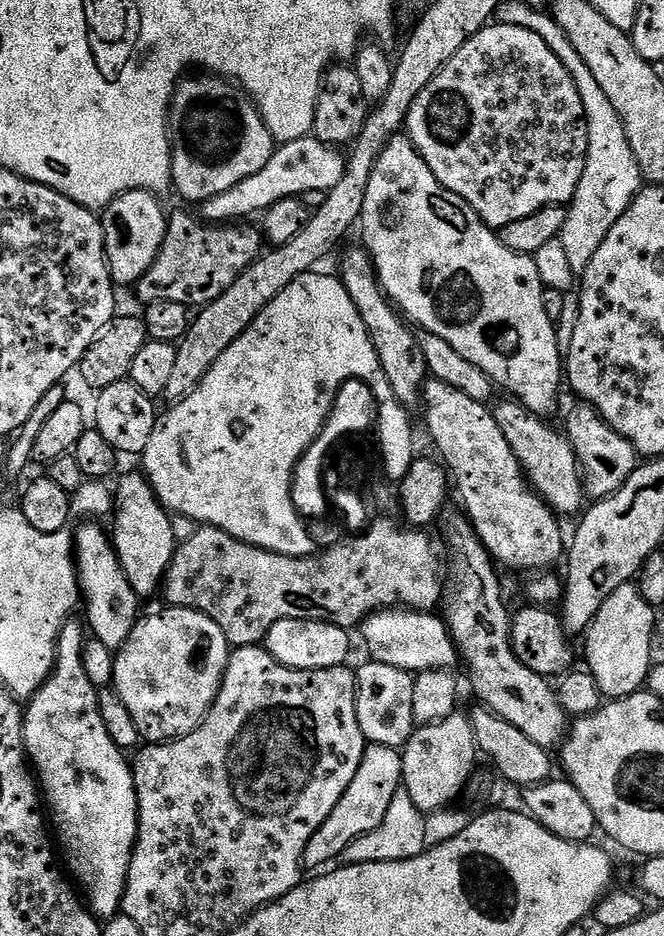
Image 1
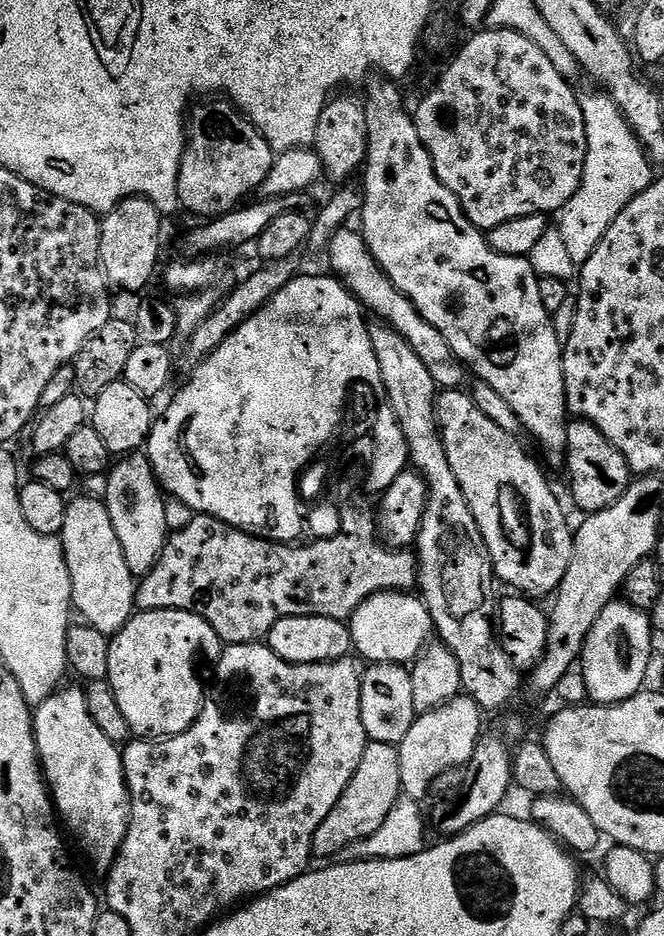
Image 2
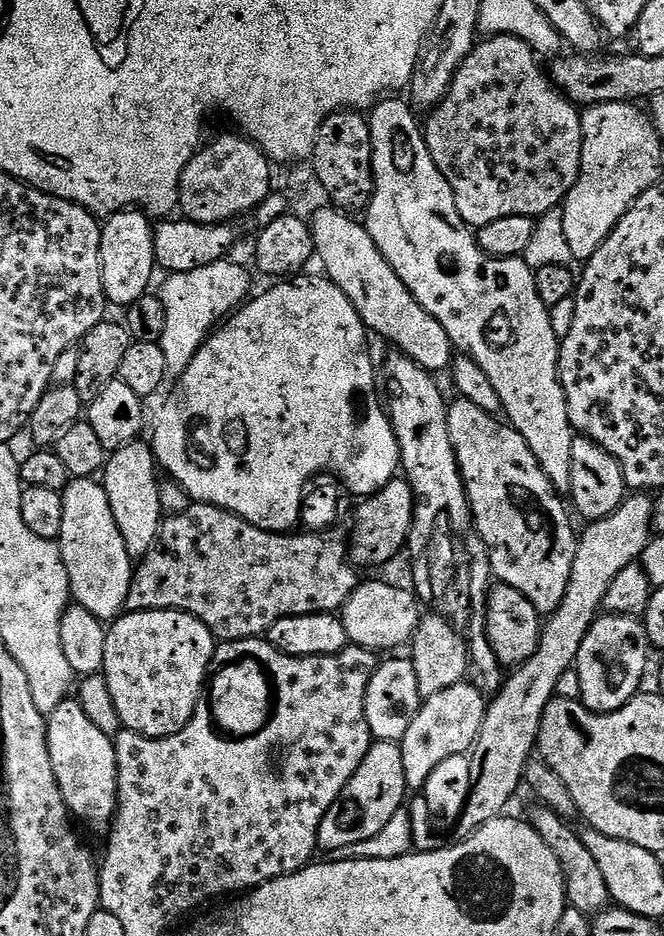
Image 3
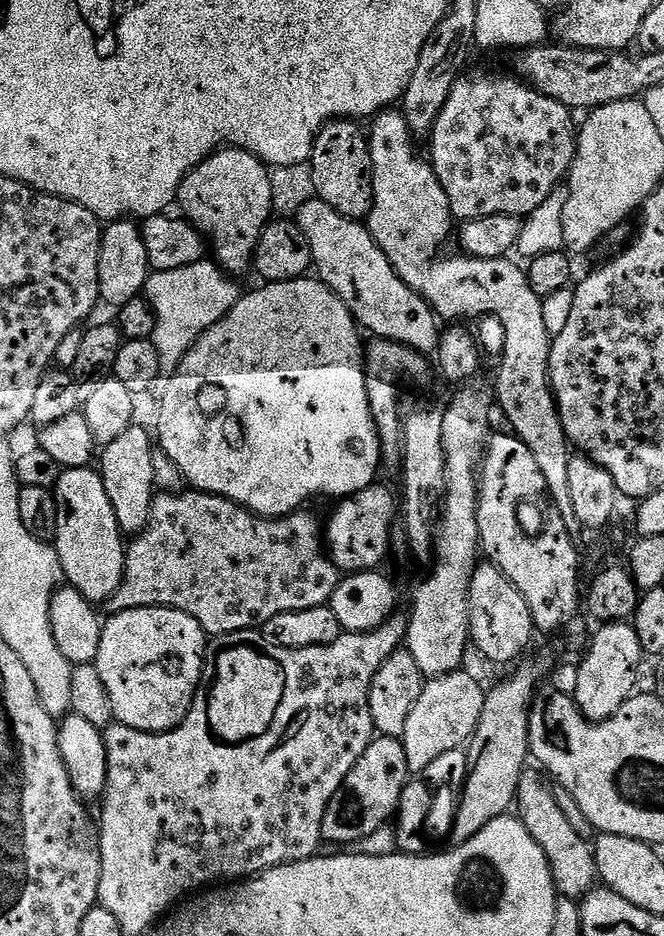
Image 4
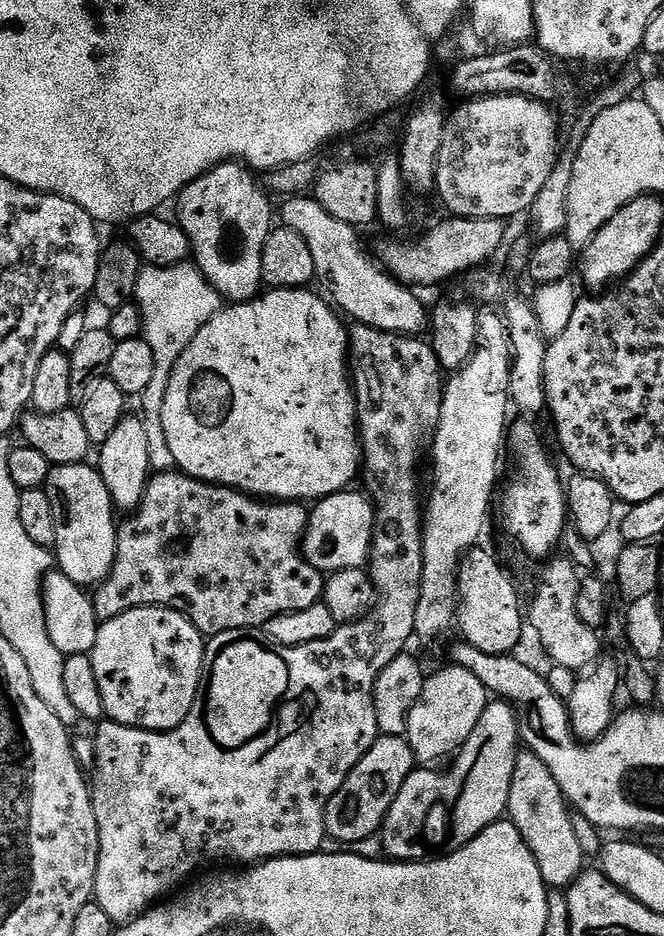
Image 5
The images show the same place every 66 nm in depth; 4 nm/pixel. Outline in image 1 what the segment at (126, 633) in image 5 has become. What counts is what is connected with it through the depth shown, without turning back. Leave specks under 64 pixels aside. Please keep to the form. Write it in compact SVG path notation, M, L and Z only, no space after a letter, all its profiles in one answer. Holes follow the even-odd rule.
M193 608L161 609L137 619L130 638L115 653L111 682L126 702L141 741L148 744L167 744L198 730L216 701L230 655L226 634L206 614Z

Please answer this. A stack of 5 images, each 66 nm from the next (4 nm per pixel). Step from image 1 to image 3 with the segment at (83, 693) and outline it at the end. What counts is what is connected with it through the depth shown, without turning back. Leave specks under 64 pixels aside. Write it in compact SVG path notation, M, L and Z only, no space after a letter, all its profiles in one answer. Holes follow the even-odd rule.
M79 699L63 700L46 718L48 721L48 749L50 766L54 766L54 778L62 790L69 813L88 824L111 825L116 815L116 745L113 737L102 734L86 713Z

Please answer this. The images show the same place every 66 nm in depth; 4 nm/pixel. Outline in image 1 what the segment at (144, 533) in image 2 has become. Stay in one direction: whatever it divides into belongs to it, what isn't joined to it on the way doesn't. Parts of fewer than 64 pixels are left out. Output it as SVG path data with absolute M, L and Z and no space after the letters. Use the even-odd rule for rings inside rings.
M143 471L128 472L117 484L114 484L114 509L116 508L116 525L110 528L112 545L120 559L130 586L134 586L137 596L147 598L161 591L164 575L176 552L176 539L172 516L160 503L156 491L152 488Z

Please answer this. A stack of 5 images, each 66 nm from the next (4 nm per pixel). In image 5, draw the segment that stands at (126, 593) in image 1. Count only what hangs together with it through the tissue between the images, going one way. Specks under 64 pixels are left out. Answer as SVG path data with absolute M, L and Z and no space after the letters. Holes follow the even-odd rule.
M91 463L57 464L46 478L43 489L54 510L56 546L54 560L58 570L85 590L95 589L108 577L116 557L117 509L102 482L99 471Z

